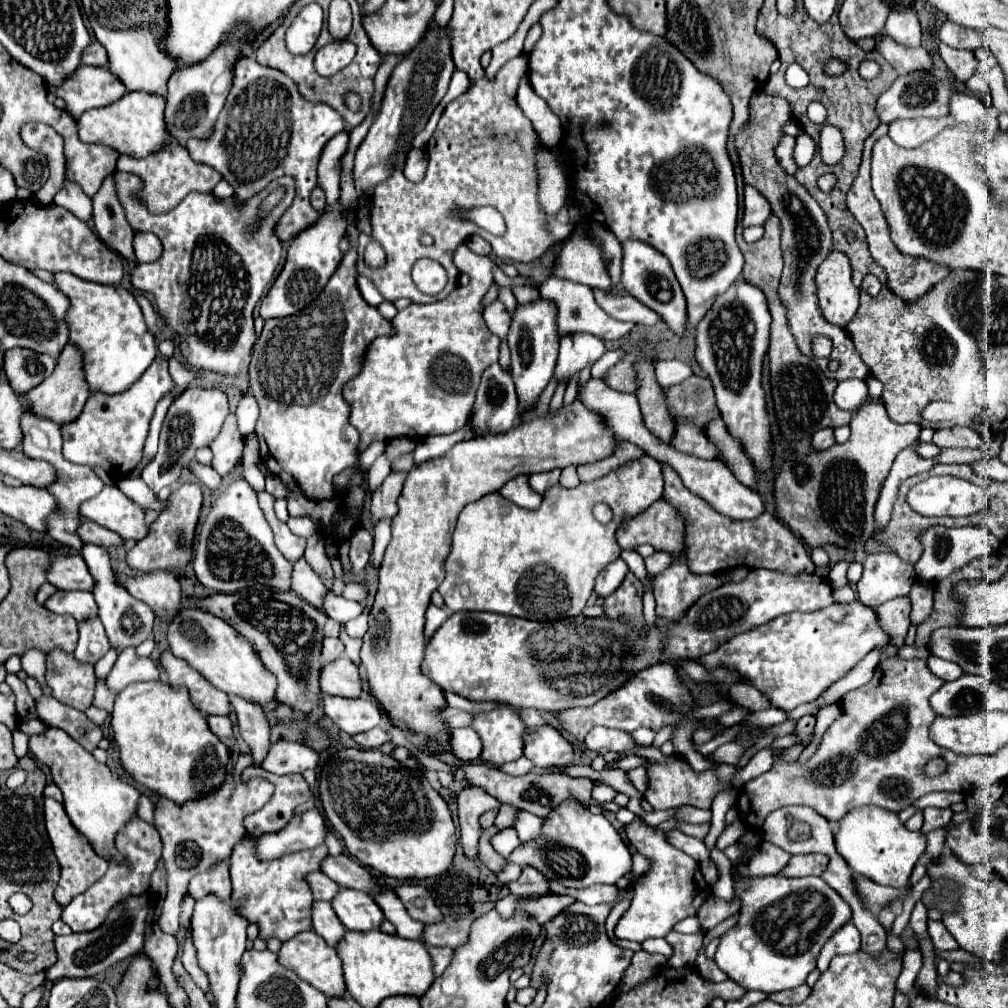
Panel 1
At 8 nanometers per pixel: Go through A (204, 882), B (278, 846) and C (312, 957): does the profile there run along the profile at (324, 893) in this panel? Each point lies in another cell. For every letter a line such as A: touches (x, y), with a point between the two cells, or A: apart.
A: apart
B: apart
C: apart

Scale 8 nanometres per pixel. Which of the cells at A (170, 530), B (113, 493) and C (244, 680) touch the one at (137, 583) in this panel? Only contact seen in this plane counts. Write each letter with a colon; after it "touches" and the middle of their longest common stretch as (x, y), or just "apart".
A: touches (157, 570)
B: apart
C: touches (175, 614)

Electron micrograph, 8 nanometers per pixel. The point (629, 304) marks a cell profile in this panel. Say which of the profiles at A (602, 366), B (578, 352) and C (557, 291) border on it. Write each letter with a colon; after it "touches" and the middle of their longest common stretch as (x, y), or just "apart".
A: apart
B: apart
C: touches (607, 312)

